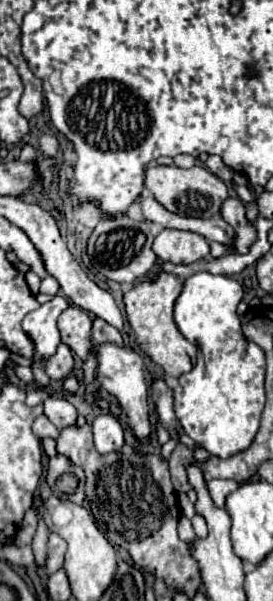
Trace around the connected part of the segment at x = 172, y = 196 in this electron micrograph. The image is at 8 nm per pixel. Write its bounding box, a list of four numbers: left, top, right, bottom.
[146,165,228,219]

